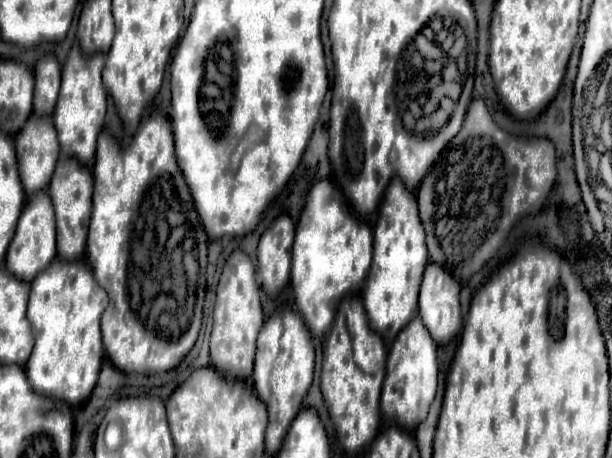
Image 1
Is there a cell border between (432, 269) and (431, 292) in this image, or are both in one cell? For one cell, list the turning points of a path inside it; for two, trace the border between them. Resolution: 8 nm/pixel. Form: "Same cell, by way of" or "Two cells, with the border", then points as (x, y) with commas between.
Same cell, by way of (431, 281)

